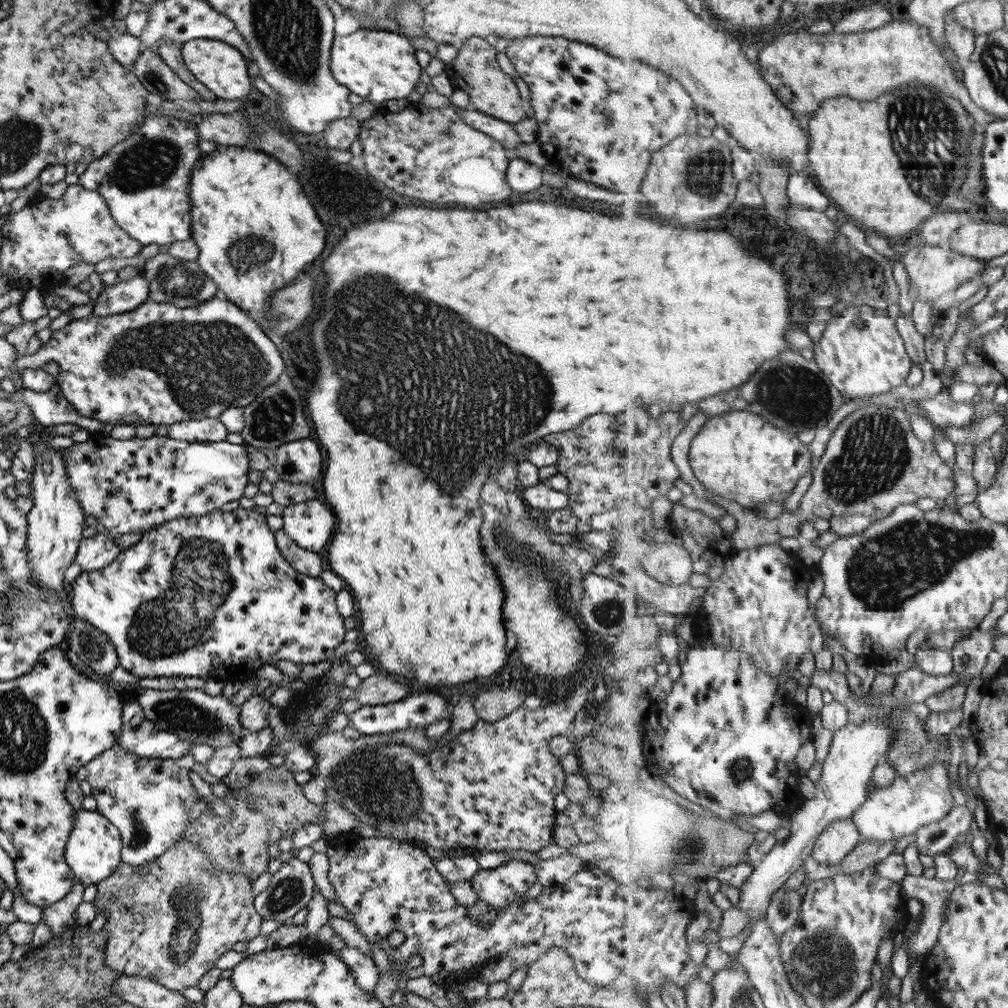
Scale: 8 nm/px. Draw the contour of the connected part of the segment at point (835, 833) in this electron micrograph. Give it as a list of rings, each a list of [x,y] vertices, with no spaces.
[[[852,817],[836,820],[821,832],[811,856],[822,865],[841,864],[855,850],[861,838],[862,834]]]

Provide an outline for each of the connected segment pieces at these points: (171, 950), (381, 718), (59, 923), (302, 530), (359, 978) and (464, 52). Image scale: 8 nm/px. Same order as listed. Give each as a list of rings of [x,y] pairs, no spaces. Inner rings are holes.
[[[179,839],[153,863],[134,867],[120,862],[107,878],[95,885],[96,895],[92,900],[93,906],[100,906],[105,915],[104,965],[117,974],[152,980],[167,990],[181,991],[196,986],[198,978],[213,968],[215,960],[231,950],[235,942],[249,941],[259,934],[262,918],[252,905],[251,883],[245,875],[218,871],[195,843],[185,839]]]
[[[428,690],[411,692],[397,702],[377,705],[361,705],[351,716],[348,717],[349,726],[355,728],[362,736],[380,735],[397,730],[412,728],[424,728],[433,724],[440,718],[451,718],[451,704],[442,697],[441,693]]]
[[[76,880],[71,890],[59,902],[42,907],[40,921],[45,923],[53,936],[61,934],[66,927],[73,924],[73,912],[81,902],[81,893],[84,888],[85,886]]]
[[[317,499],[283,506],[282,532],[299,548],[325,554],[336,526],[334,513]]]
[[[343,945],[338,950],[338,957],[350,968],[353,973],[355,984],[363,992],[371,993],[375,997],[374,988],[378,979],[377,968],[361,950]]]
[[[475,36],[467,38],[457,50],[457,56],[453,58],[453,62],[448,65],[451,70],[449,76],[451,76],[451,80],[461,80],[463,84],[467,85],[462,91],[468,94],[471,109],[512,125],[526,115],[512,78],[503,74],[497,64],[497,51],[496,47],[490,46],[482,38]]]

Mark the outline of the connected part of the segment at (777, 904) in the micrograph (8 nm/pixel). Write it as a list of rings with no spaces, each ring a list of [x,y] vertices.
[[[781,887],[773,895],[766,919],[779,940],[785,932],[798,923],[803,901],[804,897],[799,896],[797,889],[787,890],[787,888]]]

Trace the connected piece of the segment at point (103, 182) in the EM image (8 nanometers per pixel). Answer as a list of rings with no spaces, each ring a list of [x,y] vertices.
[[[156,111],[149,115],[145,113],[138,131],[109,148],[103,156],[92,159],[85,171],[78,176],[77,185],[84,190],[97,192],[105,201],[115,224],[141,246],[170,245],[173,242],[189,240],[191,239],[188,197],[190,168],[204,155],[196,147],[198,139],[196,123],[191,118],[176,114],[161,116],[157,115]]]

